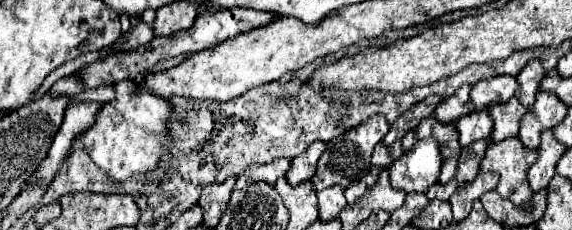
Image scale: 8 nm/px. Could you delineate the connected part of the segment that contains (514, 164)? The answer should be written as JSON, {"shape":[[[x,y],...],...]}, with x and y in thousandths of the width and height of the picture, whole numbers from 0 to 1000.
{"shape":[[[886,600],[869,626],[855,626],[841,704],[844,748],[872,748],[876,783],[869,835],[904,896],[928,878],[932,826],[921,791],[921,739],[939,696],[939,661],[911,626],[907,600]]]}

